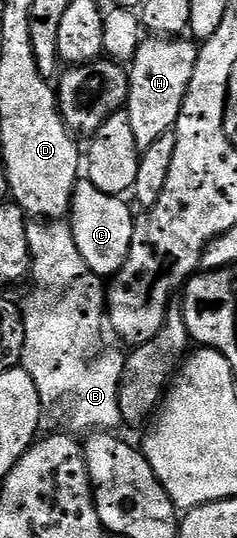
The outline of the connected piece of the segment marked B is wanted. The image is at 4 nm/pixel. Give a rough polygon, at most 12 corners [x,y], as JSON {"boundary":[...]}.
{"boundary":[[29,221],[22,368],[78,429],[115,431],[125,355],[67,221]]}

